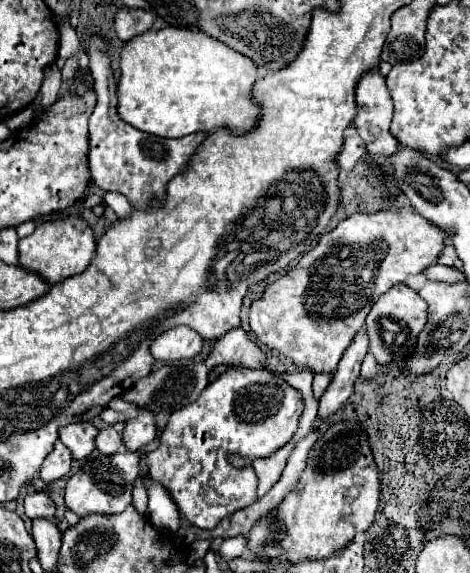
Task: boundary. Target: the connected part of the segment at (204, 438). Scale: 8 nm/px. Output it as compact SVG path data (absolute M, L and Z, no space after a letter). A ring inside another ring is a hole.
M231 367L223 375L219 375L213 383L205 387L199 399L179 411L175 411L161 433L161 443L155 451L147 453L145 465L149 479L157 481L167 489L179 513L199 529L213 529L223 517L251 505L257 499L257 477L253 469L253 461L261 457L269 457L279 447L283 447L297 431L297 421L303 413L303 397L301 393L269 373L267 369L247 369L247 367ZM237 455L247 461L245 467L237 469L231 465L229 457Z

